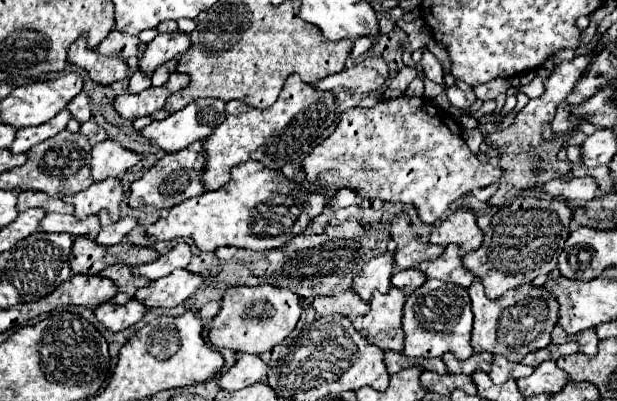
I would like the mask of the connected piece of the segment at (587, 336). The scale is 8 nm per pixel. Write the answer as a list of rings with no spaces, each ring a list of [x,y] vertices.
[[[591,329],[591,331],[581,331],[579,335],[569,335],[567,341],[575,341],[581,345],[581,351],[589,357],[597,355],[597,343],[599,343],[599,337],[597,333]]]

